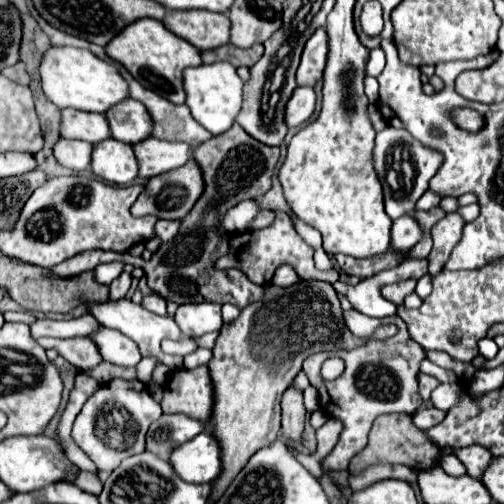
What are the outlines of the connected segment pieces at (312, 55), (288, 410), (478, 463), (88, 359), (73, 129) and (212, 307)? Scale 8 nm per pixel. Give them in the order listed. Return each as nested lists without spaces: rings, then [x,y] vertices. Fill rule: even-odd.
[[[319,28],[309,40],[301,56],[301,64],[297,68],[297,86],[313,86],[323,76],[327,60],[327,34],[323,28]]]
[[[289,386],[285,390],[281,408],[283,408],[283,424],[281,424],[283,436],[289,436],[291,440],[299,442],[301,434],[303,434],[303,422],[305,422],[303,392],[297,390],[295,386]]]
[[[465,446],[465,448],[455,448],[453,456],[457,456],[471,478],[481,478],[485,468],[491,464],[493,456],[483,448],[483,446]]]
[[[41,338],[37,340],[43,348],[55,348],[67,362],[71,362],[79,370],[95,368],[103,358],[97,350],[97,346],[89,338]]]
[[[65,108],[61,110],[61,136],[97,144],[109,138],[111,132],[109,132],[107,118],[103,114]]]
[[[183,304],[177,308],[173,320],[179,328],[189,328],[189,336],[203,336],[223,326],[221,304]]]

